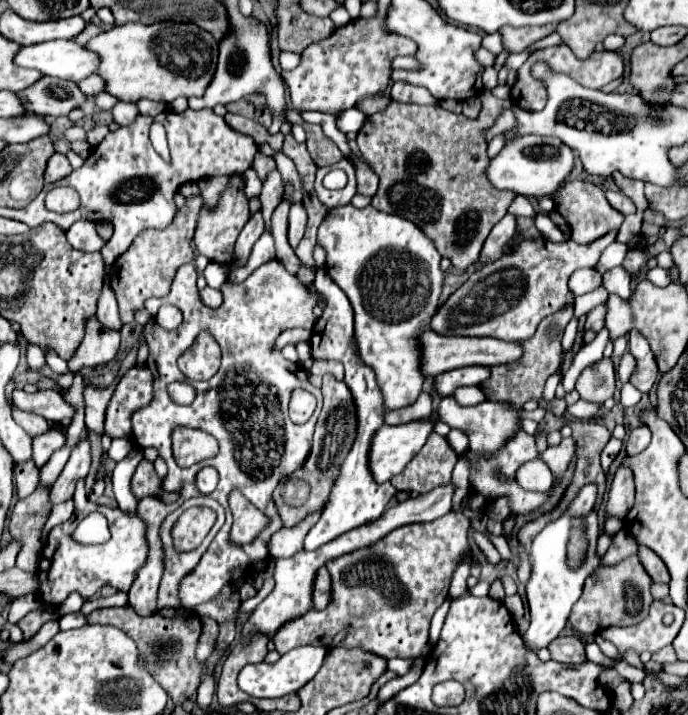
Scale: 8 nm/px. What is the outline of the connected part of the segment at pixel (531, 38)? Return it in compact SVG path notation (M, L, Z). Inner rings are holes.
M506 26L500 32L502 32L502 38L504 38L504 48L508 48L510 52L522 52L530 44L540 40L540 28L538 26L526 26L526 28Z

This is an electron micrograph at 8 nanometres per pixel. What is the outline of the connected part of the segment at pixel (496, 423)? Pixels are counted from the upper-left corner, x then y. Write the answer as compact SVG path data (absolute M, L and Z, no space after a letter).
M446 396L442 398L440 406L438 406L438 418L442 422L446 422L450 428L458 428L462 430L468 440L470 440L470 452L478 454L478 456L492 456L496 454L514 434L518 434L520 430L520 424L522 424L522 408L514 408L510 402L490 402L490 400L484 400L476 406L468 406L468 408L462 408L456 404L456 400L452 396Z

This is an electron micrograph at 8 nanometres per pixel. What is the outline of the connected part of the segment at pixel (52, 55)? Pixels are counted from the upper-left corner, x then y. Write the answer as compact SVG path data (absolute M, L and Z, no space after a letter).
M54 40L38 46L24 46L14 62L40 70L46 76L80 82L90 74L96 74L100 56L74 40Z

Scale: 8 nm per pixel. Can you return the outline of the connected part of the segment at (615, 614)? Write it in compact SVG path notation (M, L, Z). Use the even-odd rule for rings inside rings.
M628 556L614 566L600 566L586 580L582 598L574 604L574 610L570 614L570 624L580 634L596 634L610 626L634 626L648 616L650 604L654 602L650 586L652 578L636 556Z

